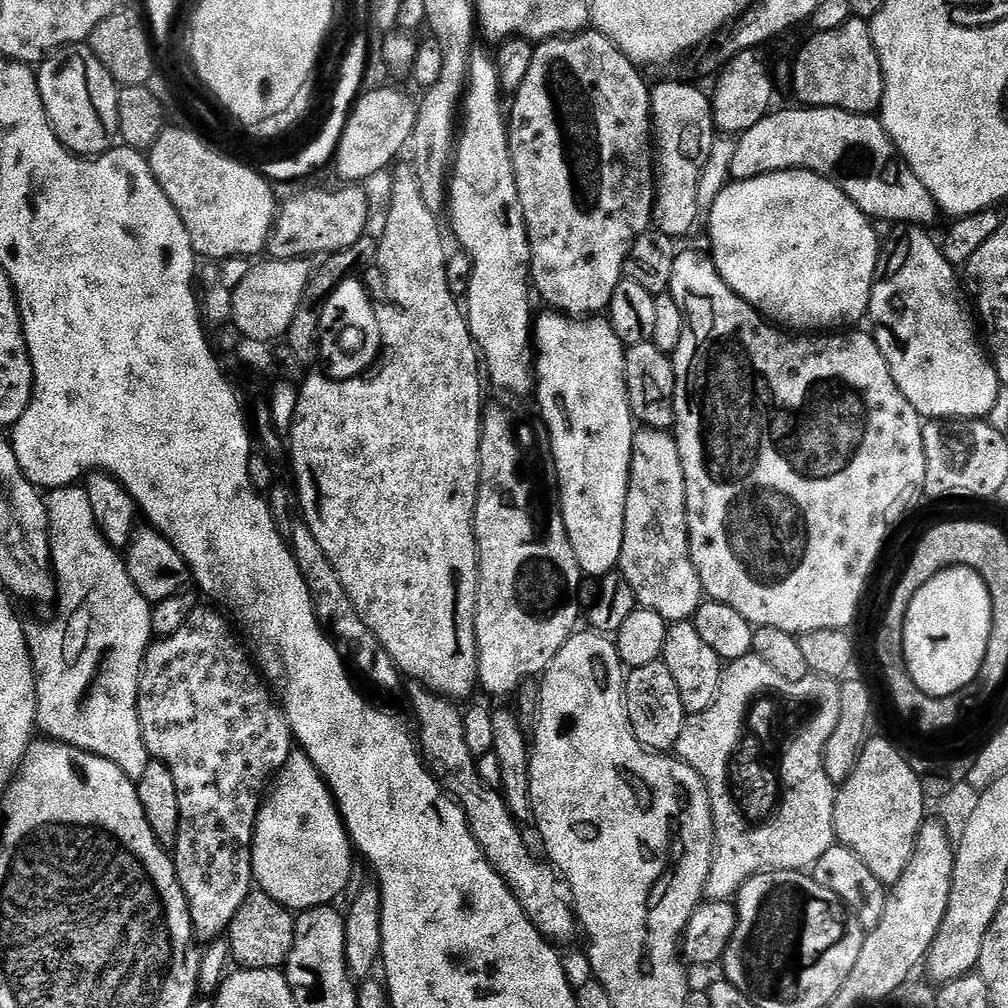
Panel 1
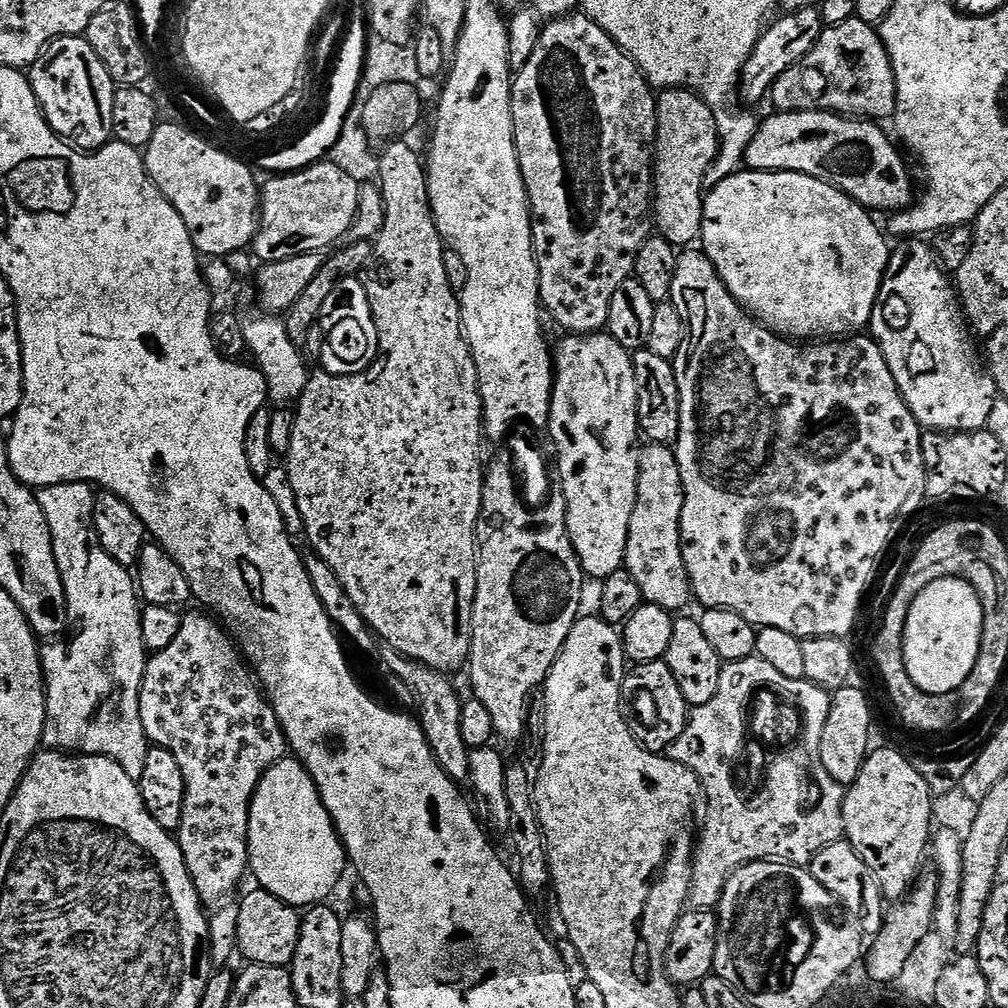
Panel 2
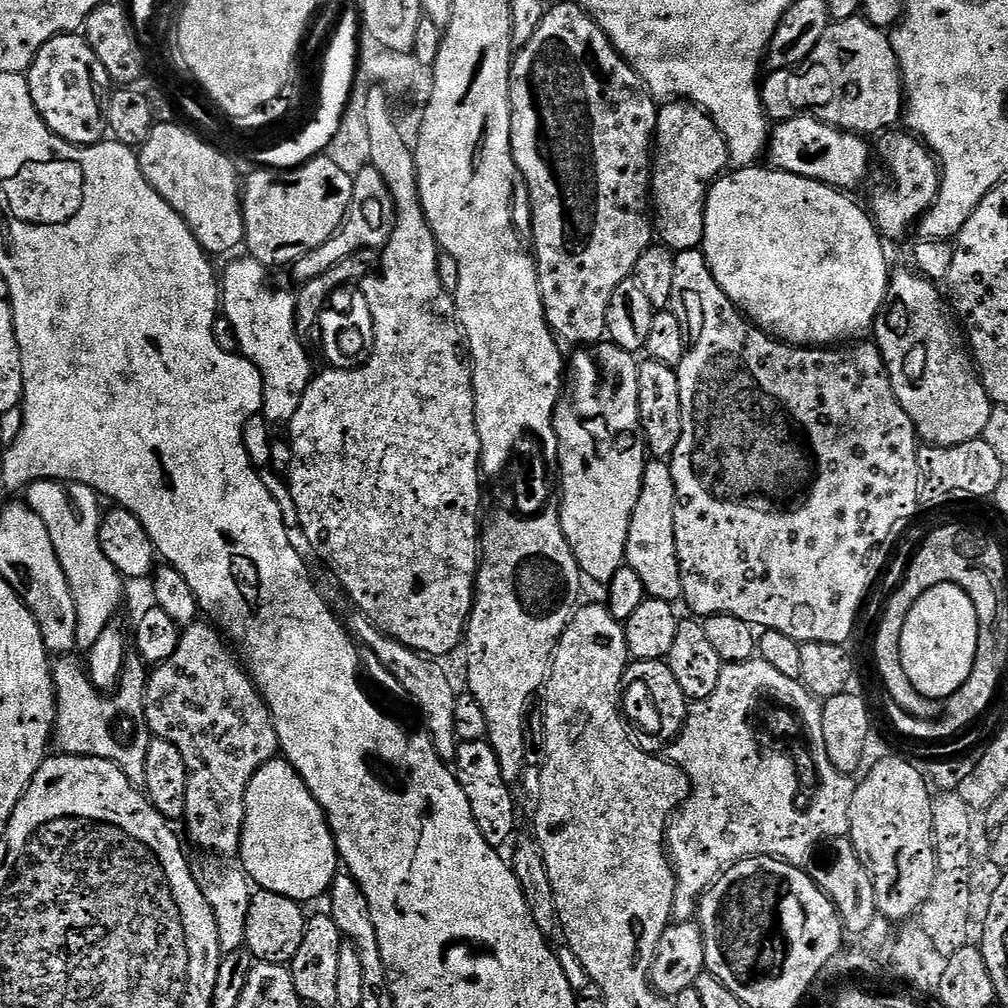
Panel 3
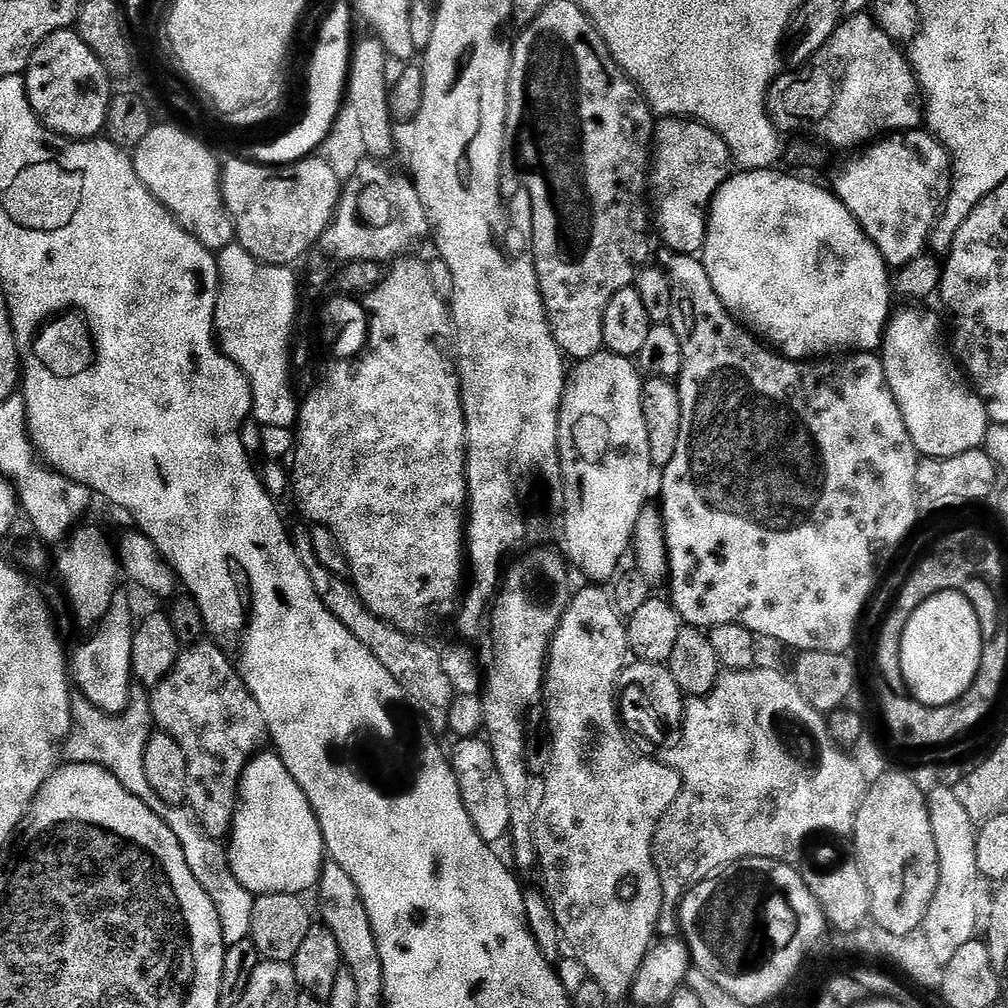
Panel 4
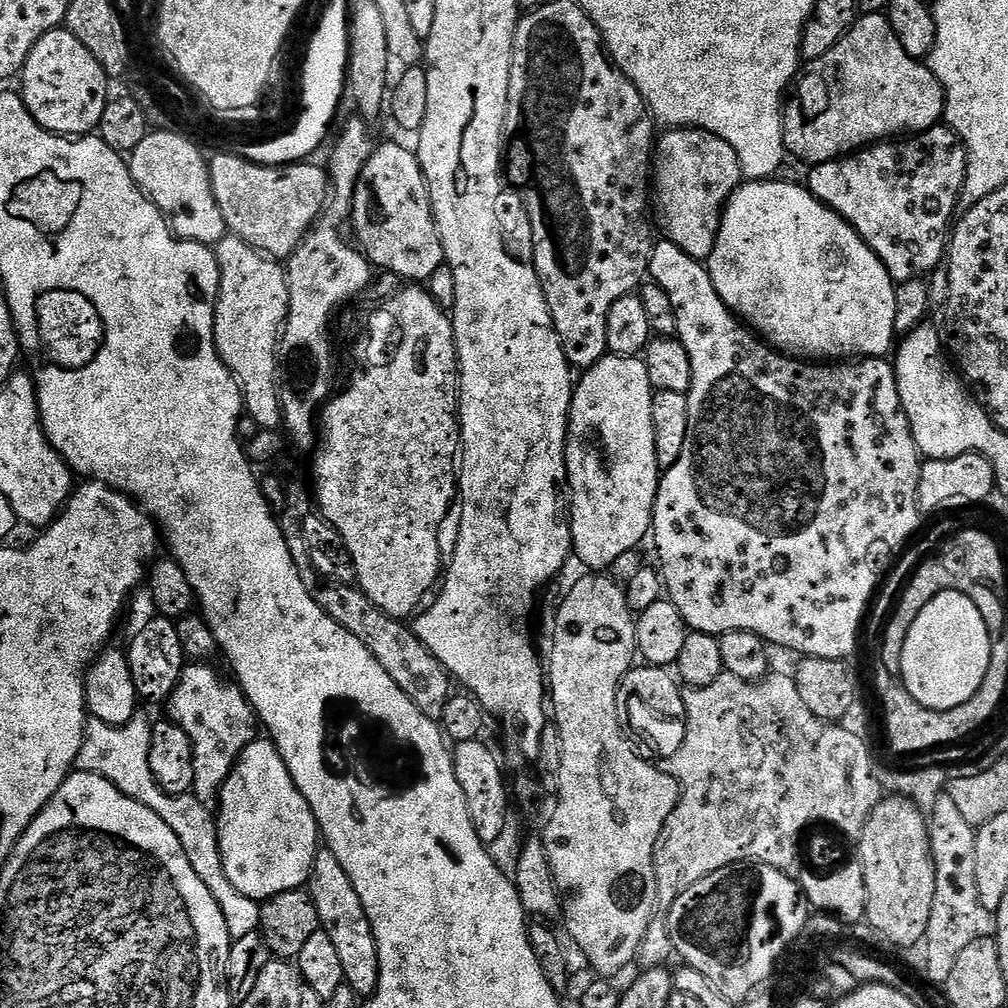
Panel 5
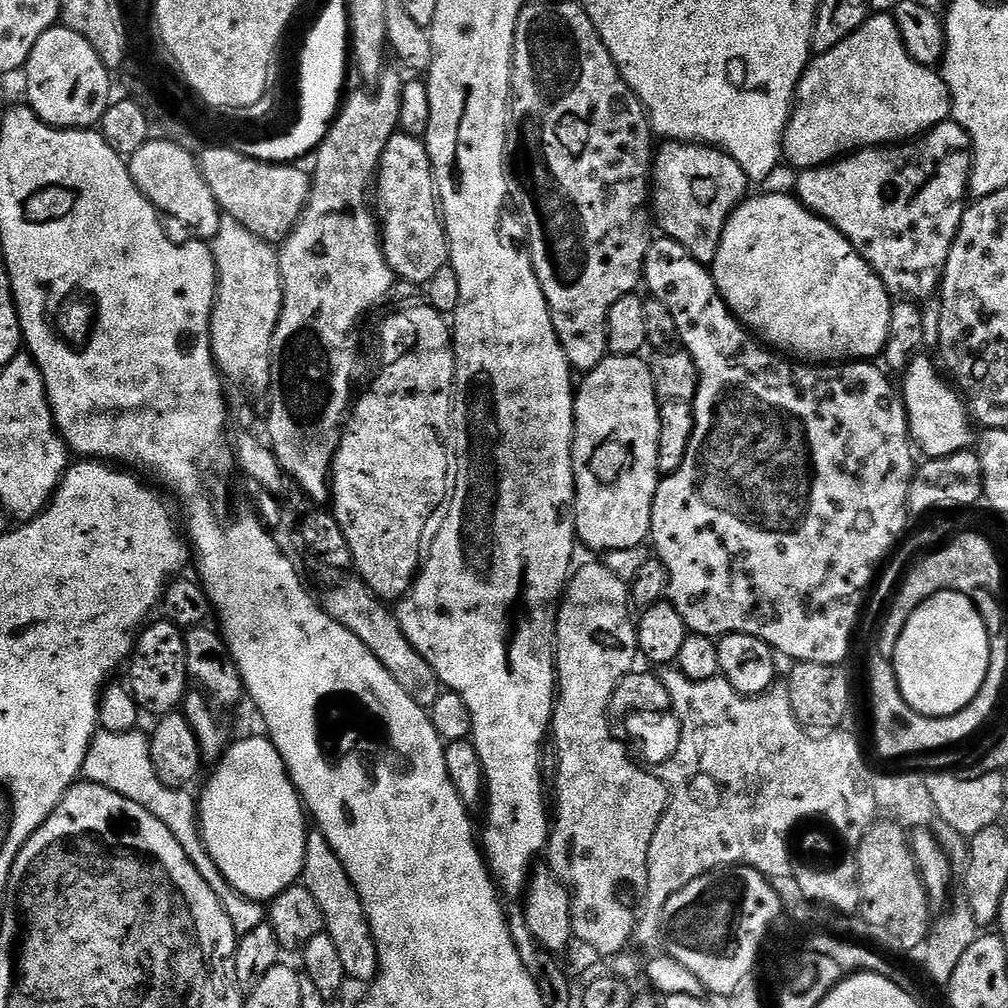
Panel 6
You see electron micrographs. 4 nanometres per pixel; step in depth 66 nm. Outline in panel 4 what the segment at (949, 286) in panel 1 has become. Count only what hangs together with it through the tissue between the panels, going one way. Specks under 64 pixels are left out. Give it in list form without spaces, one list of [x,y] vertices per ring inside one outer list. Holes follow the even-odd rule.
[[[908,306],[905,312],[897,311],[889,319],[882,345],[888,385],[896,395],[921,457],[957,456],[980,448],[987,441],[990,427],[988,405],[983,395],[974,391],[961,365],[960,368],[956,365],[944,341],[944,324],[939,314],[927,312],[922,307]]]

